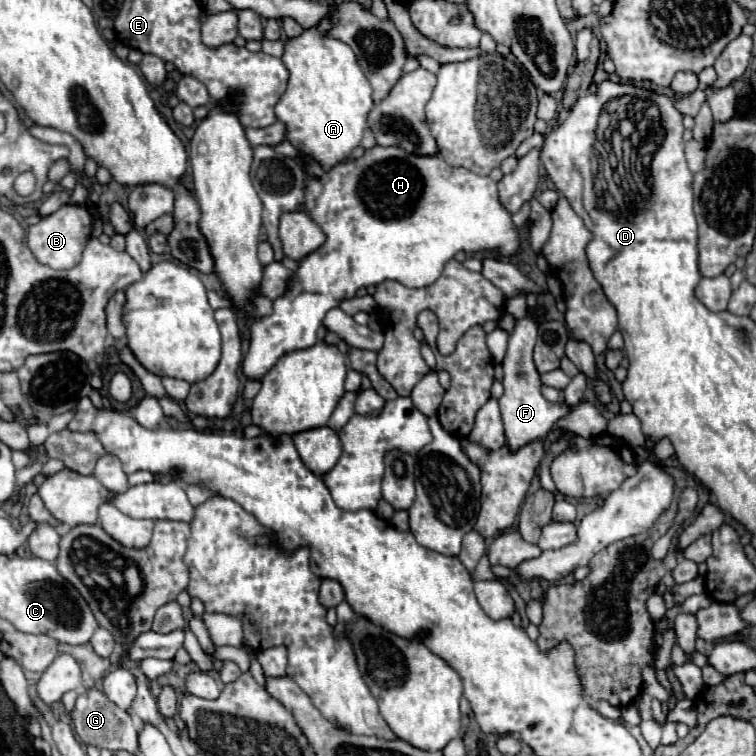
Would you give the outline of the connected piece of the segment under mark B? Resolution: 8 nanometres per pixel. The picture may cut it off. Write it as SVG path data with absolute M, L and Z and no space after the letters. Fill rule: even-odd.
M61 206L55 214L43 216L37 224L27 228L27 244L37 258L37 262L57 268L57 270L67 270L73 268L79 262L79 256L89 240L91 234L91 214L87 212L87 206Z

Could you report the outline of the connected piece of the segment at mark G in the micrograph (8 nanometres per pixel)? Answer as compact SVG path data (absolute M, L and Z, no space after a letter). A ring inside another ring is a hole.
M95 688L83 692L77 698L71 718L73 718L73 726L75 726L75 732L81 738L81 742L93 744L99 748L109 748L109 750L125 750L131 754L139 752L139 736L137 736L131 716L125 710L121 710L119 706L111 704L111 700L107 700L107 696L103 692L95 690Z

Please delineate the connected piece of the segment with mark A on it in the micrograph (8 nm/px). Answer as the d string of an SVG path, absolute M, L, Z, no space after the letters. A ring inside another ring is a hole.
M327 16L301 36L285 42L281 56L289 70L289 86L275 106L275 116L287 126L287 140L301 154L311 156L323 168L349 160L353 148L359 146L367 126L367 114L373 106L373 88L359 66L359 60L349 44L329 38L333 20Z

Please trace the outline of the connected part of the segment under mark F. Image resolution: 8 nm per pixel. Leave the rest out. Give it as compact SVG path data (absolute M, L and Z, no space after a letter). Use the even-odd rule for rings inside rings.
M537 304L535 308L527 310L525 318L517 320L515 330L509 336L507 352L505 352L505 358L503 358L505 394L499 398L499 408L501 408L501 416L503 416L503 424L505 424L505 446L511 452L521 450L523 446L527 446L535 440L547 438L553 424L559 418L563 418L565 414L569 414L567 404L553 404L553 402L543 398L539 372L533 364L533 346L535 346L535 338L537 338L537 326L539 326L539 320L543 316L545 316L545 308Z

